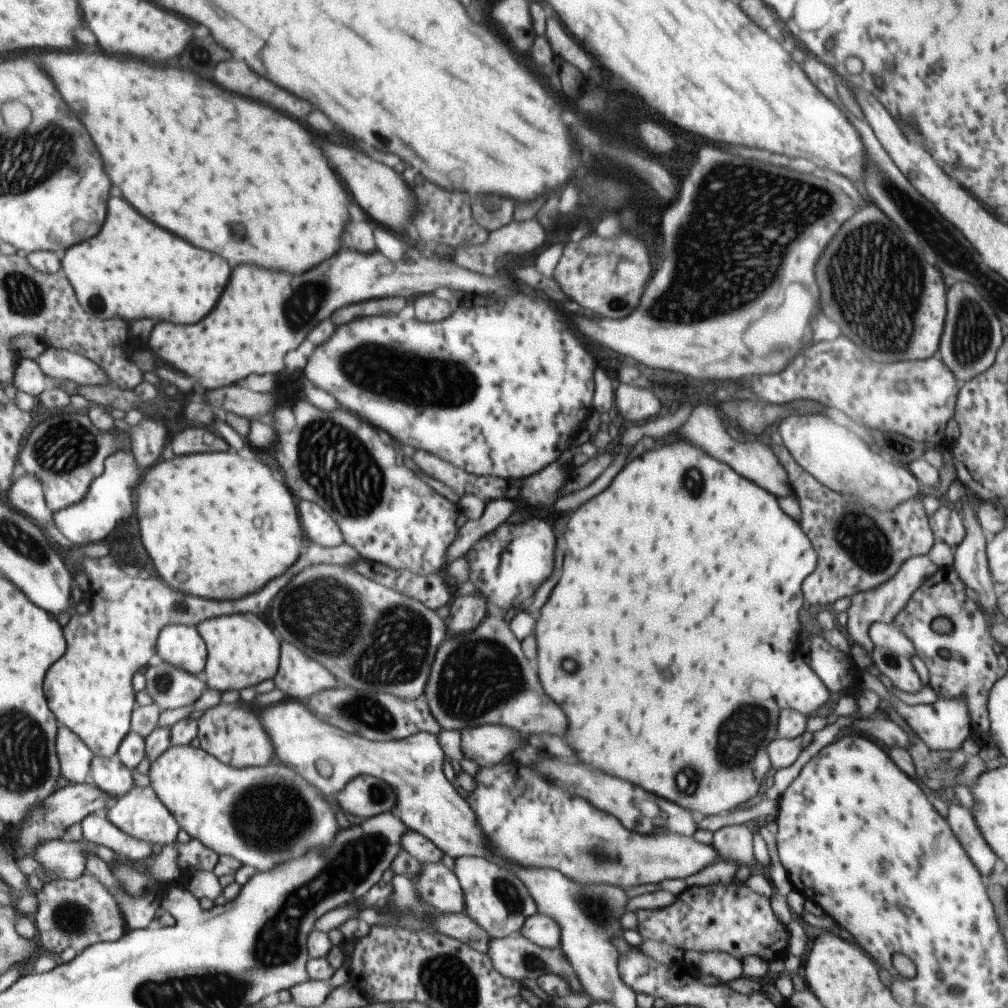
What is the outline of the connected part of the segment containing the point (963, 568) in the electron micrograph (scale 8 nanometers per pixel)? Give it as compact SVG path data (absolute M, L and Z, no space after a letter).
M963 505L959 512L966 534L962 542L953 550L952 567L966 587L977 594L977 604L982 609L994 608L992 577L984 552L988 536L983 532L975 511Z

